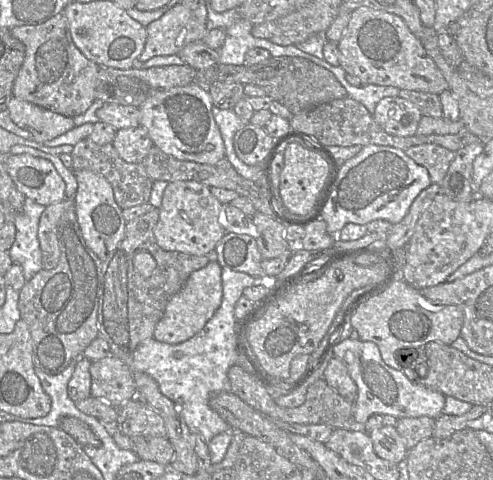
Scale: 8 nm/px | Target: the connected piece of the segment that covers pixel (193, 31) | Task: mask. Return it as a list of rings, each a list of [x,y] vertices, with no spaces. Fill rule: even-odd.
[[[178,3],[146,27],[145,47],[138,63],[155,56],[179,54],[188,43],[202,41],[208,31],[182,3]]]

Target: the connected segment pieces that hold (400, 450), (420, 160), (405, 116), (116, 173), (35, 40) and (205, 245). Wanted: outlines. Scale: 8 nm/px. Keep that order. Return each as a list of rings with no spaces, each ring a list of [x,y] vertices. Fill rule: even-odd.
[[[382,426],[369,432],[375,453],[385,460],[399,463],[406,458],[408,448],[393,426]]]
[[[436,144],[411,146],[404,152],[416,164],[427,169],[433,184],[439,184],[442,181],[455,156],[455,152]]]
[[[400,96],[381,99],[373,114],[375,122],[386,133],[400,137],[416,135],[421,117],[420,109]]]
[[[89,138],[80,140],[73,146],[71,152],[72,170],[74,172],[87,169],[104,176],[111,184],[115,201],[121,209],[147,203],[153,188],[153,181],[147,175],[142,163],[129,163],[124,161],[112,143],[98,145]]]
[[[64,13],[38,25],[13,27],[10,33],[25,46],[25,58],[13,84],[14,97],[68,117],[78,116],[91,106],[95,100],[96,79],[101,67],[86,58],[75,46]]]
[[[196,181],[169,182],[159,207],[154,237],[163,250],[205,256],[215,249],[226,233],[222,217],[223,205],[212,195],[208,186]]]

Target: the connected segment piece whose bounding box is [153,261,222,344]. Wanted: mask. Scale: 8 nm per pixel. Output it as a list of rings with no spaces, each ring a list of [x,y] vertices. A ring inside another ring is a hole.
[[[217,261],[192,272],[184,286],[167,303],[161,319],[156,325],[153,337],[164,343],[178,344],[198,333],[214,315],[222,301],[222,267]]]

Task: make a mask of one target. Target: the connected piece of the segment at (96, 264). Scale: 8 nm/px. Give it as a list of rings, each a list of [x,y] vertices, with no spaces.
[[[68,199],[70,205],[57,225],[60,248],[57,266],[50,270],[40,270],[19,291],[18,308],[31,334],[33,365],[48,375],[61,373],[74,359],[83,356],[85,348],[99,335],[98,311],[104,288],[103,261],[88,247],[77,221],[74,199]]]

